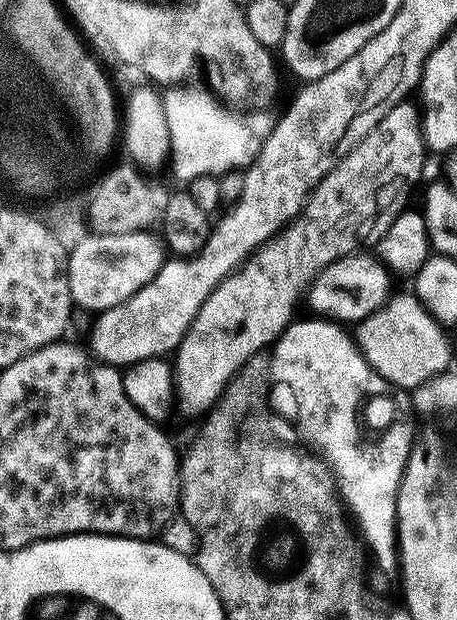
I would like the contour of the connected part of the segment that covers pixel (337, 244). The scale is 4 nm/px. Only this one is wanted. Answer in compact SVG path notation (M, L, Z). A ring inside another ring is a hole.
M410 102L392 106L384 118L324 178L310 191L310 197L302 206L302 212L277 236L273 236L267 244L262 245L237 272L227 276L208 294L208 298L200 306L192 326L184 334L178 344L176 355L172 360L174 373L174 390L176 408L186 416L198 416L210 411L227 384L241 373L242 367L257 352L269 349L278 337L286 331L295 319L294 311L298 303L303 303L309 293L314 279L332 262L345 256L353 256L359 251L361 244L377 245L378 239L386 233L388 226L407 207L410 191L414 183L422 176L422 167L426 164L426 141L422 138L422 121L417 107Z

